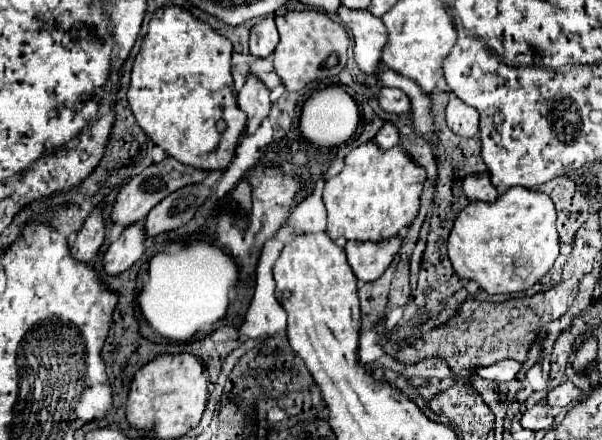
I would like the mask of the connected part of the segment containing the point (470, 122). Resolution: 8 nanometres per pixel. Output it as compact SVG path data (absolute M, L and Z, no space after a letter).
M450 96L450 102L446 106L446 124L454 134L472 138L478 134L478 112L460 102L456 96Z

